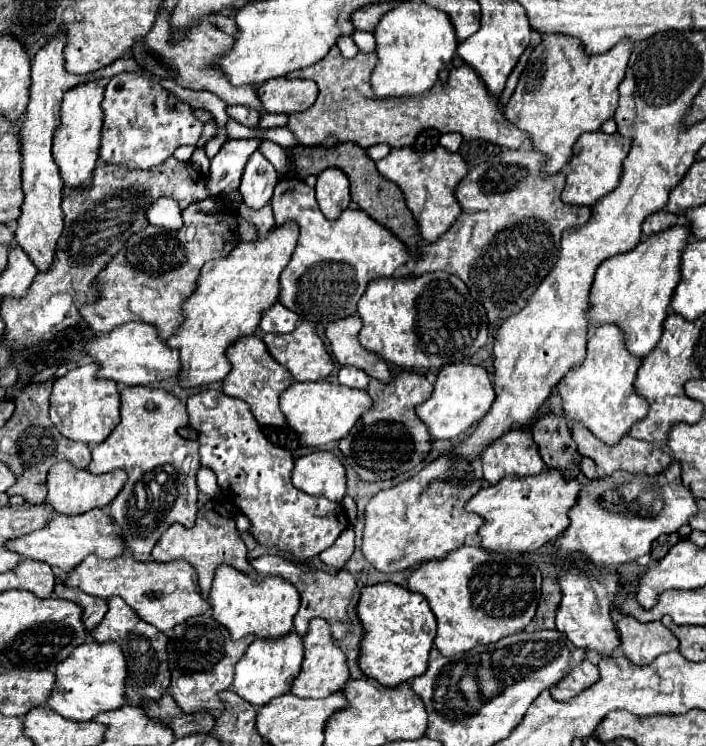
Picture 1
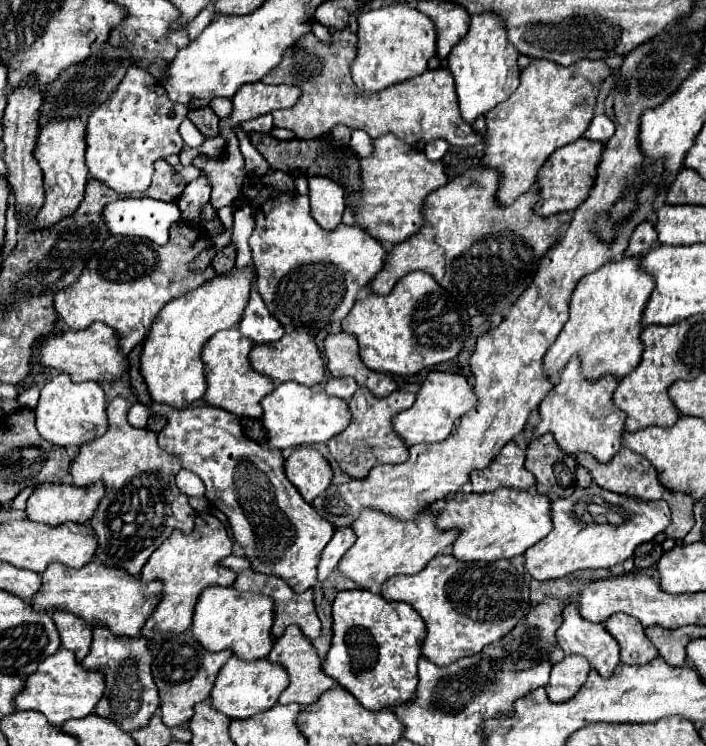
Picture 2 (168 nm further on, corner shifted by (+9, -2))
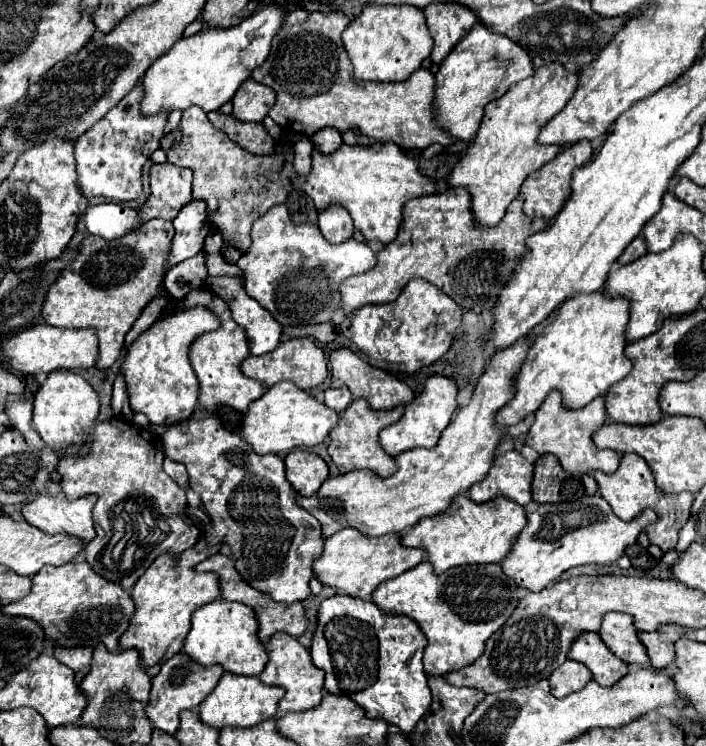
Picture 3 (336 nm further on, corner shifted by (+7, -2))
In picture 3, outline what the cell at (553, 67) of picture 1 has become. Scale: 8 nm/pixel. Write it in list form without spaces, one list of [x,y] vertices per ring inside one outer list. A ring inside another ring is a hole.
[[[554,62],[538,68],[530,78],[512,86],[502,98],[488,104],[482,124],[466,156],[456,164],[448,176],[448,186],[464,186],[472,196],[472,212],[482,226],[496,226],[510,202],[520,194],[520,186],[528,174],[540,170],[550,162],[562,146],[540,144],[538,134],[548,120],[552,120],[578,88],[578,72],[568,72]]]

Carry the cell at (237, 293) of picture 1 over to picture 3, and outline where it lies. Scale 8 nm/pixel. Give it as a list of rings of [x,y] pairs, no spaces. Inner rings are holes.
[[[194,306],[188,310],[180,310],[172,318],[160,318],[148,330],[144,330],[128,348],[126,360],[122,364],[132,410],[146,414],[152,424],[160,426],[170,426],[190,418],[200,394],[198,378],[188,358],[190,346],[200,334],[216,330],[218,326],[220,318],[212,310]]]

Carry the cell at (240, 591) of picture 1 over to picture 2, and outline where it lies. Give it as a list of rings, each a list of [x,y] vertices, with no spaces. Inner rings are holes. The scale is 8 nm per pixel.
[[[210,586],[200,594],[196,602],[192,634],[208,652],[230,650],[234,656],[252,662],[266,658],[270,654],[272,622],[274,622],[274,602],[268,596],[238,592],[232,586],[230,588]]]

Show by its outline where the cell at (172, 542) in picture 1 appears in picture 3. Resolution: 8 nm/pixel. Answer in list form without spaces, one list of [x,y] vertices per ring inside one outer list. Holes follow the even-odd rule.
[[[198,540],[192,548],[174,556],[162,552],[150,568],[140,576],[132,588],[132,598],[136,602],[136,614],[130,620],[128,630],[120,638],[120,648],[136,648],[140,652],[140,662],[150,676],[156,676],[160,664],[182,650],[184,638],[190,630],[190,616],[202,604],[220,598],[220,580],[216,572],[194,572],[194,566],[212,554],[220,552],[222,544],[206,544]]]

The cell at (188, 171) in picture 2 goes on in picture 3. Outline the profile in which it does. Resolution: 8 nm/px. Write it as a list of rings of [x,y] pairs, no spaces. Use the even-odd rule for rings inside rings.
[[[170,162],[154,164],[150,170],[152,198],[140,208],[146,220],[166,218],[174,220],[188,200],[192,200],[192,170],[180,168]]]

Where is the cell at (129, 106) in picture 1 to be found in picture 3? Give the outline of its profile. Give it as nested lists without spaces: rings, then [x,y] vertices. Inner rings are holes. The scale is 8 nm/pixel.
[[[138,82],[118,106],[114,106],[102,120],[98,120],[76,140],[78,184],[86,198],[104,196],[114,200],[134,200],[142,194],[142,166],[152,152],[160,148],[168,122],[168,112],[144,116],[140,106],[142,96],[144,86]]]

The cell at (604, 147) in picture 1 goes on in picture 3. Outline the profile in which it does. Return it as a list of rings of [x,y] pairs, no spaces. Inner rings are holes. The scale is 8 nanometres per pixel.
[[[580,140],[576,144],[566,146],[554,160],[550,160],[546,166],[542,166],[538,172],[532,172],[526,182],[522,184],[522,194],[524,194],[524,214],[530,218],[554,218],[566,204],[572,192],[572,172],[586,164],[592,156],[592,146],[588,140]]]

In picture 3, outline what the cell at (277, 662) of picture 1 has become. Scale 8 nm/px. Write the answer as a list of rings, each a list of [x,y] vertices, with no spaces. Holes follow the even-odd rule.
[[[224,672],[218,686],[212,694],[200,704],[200,718],[202,722],[224,728],[224,726],[254,726],[258,722],[264,722],[268,718],[274,718],[278,714],[278,700],[284,696],[284,688],[280,686],[268,686],[260,682],[258,676],[236,676],[232,672]]]

